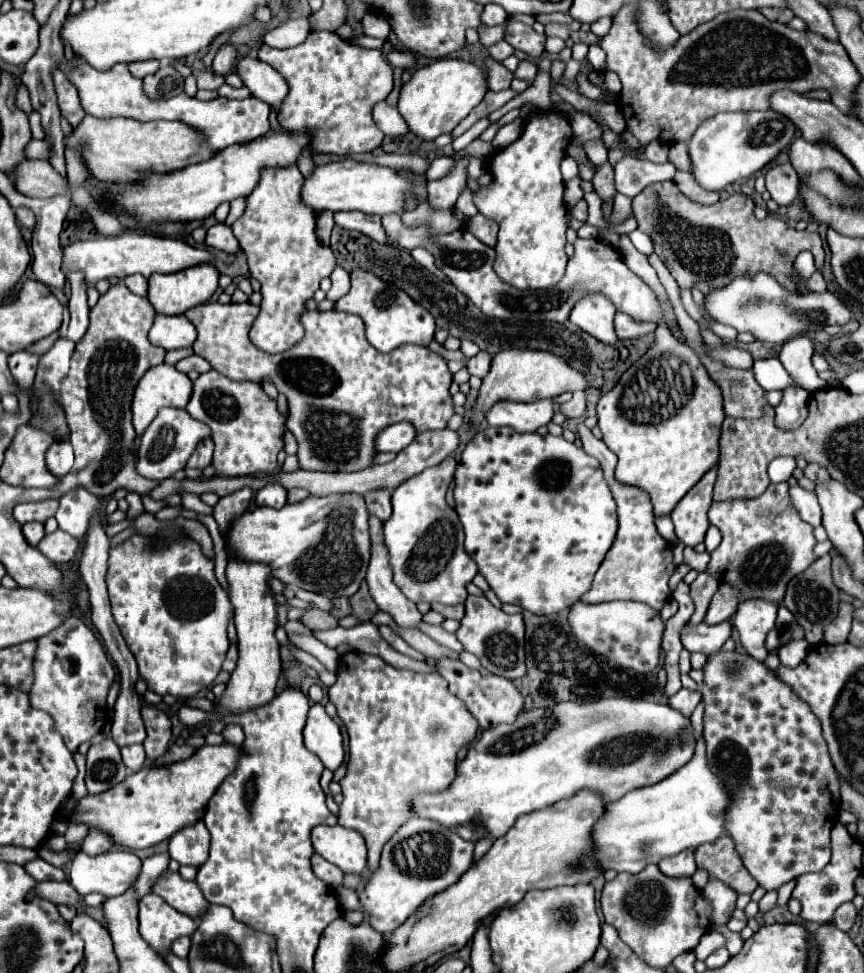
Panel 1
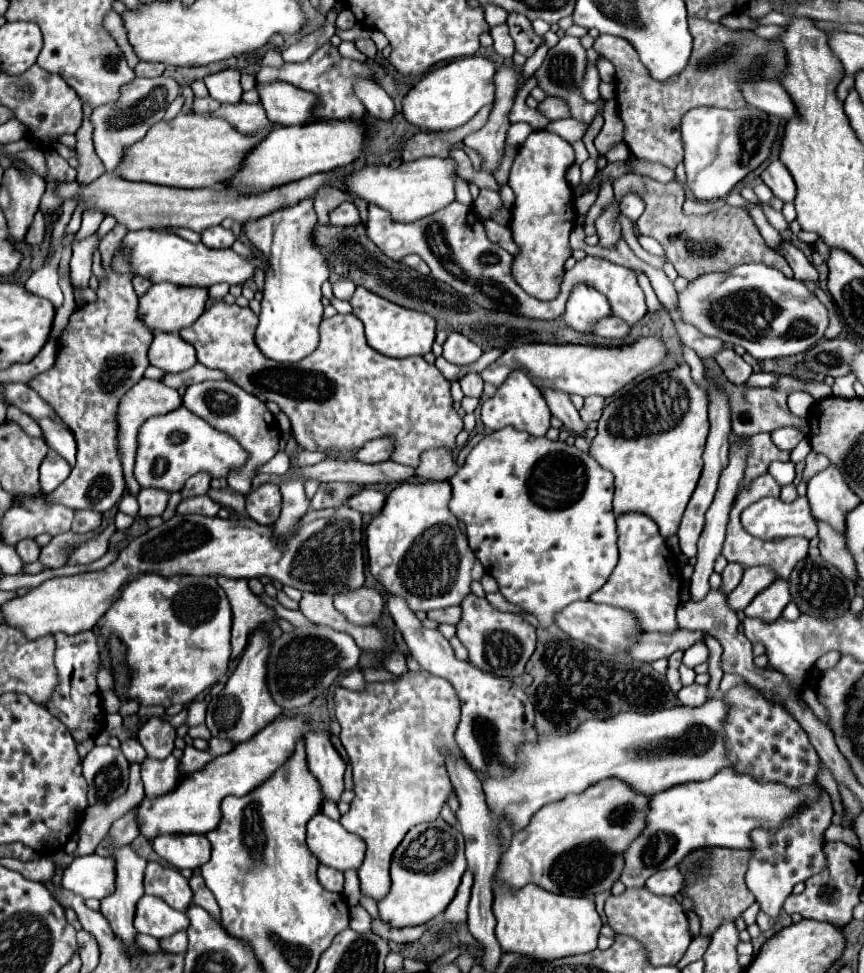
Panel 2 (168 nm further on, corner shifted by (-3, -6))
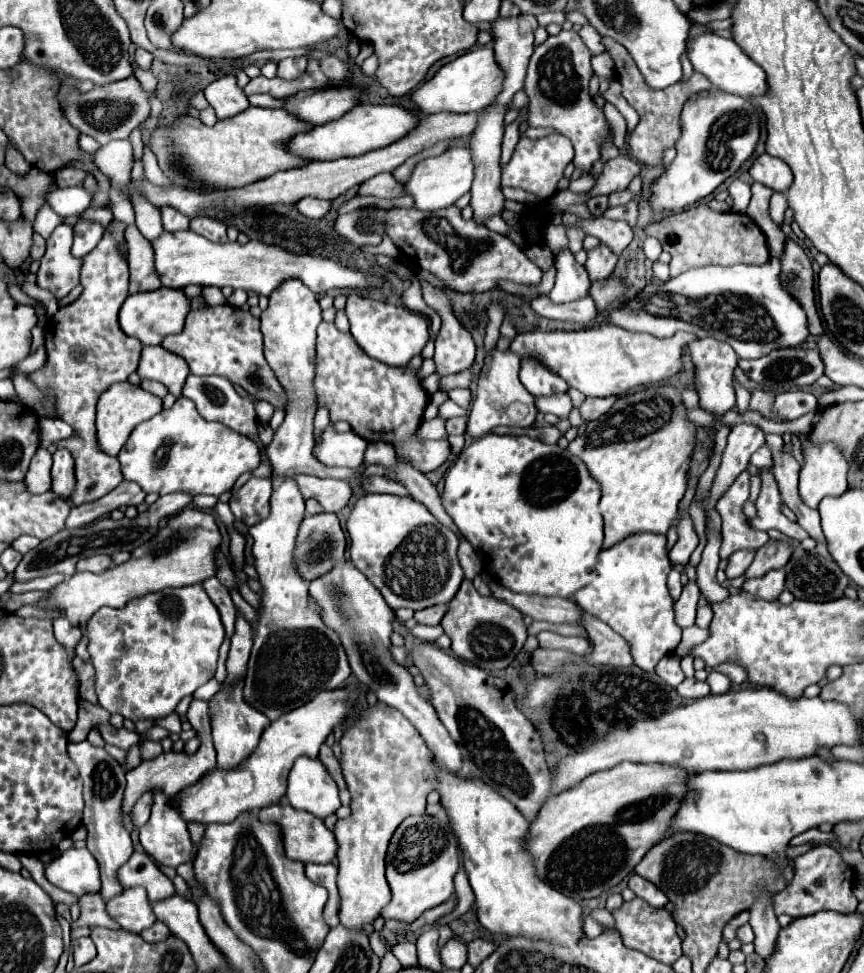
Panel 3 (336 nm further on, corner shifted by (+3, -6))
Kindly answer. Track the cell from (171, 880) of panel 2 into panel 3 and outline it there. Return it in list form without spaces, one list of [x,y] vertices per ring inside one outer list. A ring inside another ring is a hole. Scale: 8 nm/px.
[[[133,852],[133,856],[117,872],[119,882],[125,888],[143,886],[149,894],[149,900],[165,900],[175,896],[173,882],[155,866],[155,862],[145,852]]]

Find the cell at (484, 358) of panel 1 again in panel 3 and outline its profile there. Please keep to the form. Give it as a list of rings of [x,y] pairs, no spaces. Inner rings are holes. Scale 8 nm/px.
[[[453,388],[453,390],[449,390],[449,398],[453,402],[457,402],[459,406],[469,408],[469,404],[471,404],[471,390],[469,388]]]

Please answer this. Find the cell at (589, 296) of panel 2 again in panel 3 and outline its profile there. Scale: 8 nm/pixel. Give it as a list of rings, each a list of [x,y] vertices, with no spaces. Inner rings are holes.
[[[561,252],[555,256],[555,268],[557,268],[557,280],[553,290],[549,292],[549,298],[555,304],[567,304],[573,300],[581,300],[589,294],[589,276],[585,266],[577,264],[571,252]]]

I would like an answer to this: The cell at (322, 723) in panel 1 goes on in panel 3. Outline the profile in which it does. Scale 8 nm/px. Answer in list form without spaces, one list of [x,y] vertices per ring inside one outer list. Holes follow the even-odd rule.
[[[301,756],[299,760],[295,760],[291,774],[289,774],[289,786],[287,786],[287,798],[293,808],[311,812],[317,818],[327,818],[329,814],[333,814],[341,806],[339,788],[325,770],[327,768],[323,768],[323,764],[319,764],[317,758],[311,760],[309,756]]]

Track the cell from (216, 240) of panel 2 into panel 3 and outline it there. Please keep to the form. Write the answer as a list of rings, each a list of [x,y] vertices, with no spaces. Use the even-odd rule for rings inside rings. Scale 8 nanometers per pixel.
[[[197,216],[191,220],[191,230],[211,242],[227,242],[227,226],[221,220],[209,216]]]

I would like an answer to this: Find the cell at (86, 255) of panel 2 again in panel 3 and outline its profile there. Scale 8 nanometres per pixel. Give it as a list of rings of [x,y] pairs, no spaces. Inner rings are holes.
[[[81,220],[73,226],[73,248],[71,248],[71,254],[75,258],[83,258],[85,254],[89,254],[101,240],[103,236],[103,226],[97,224],[97,222],[87,222],[87,220]]]

